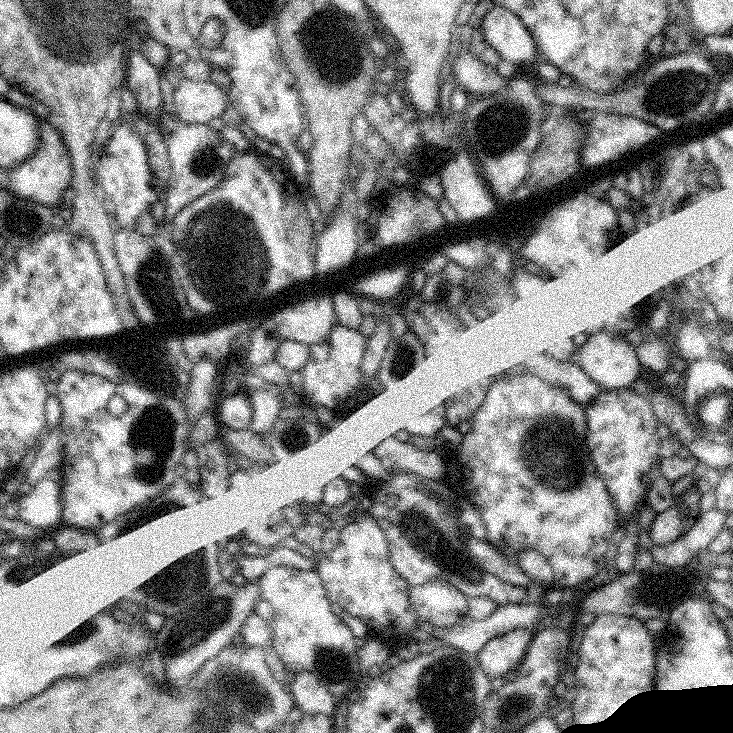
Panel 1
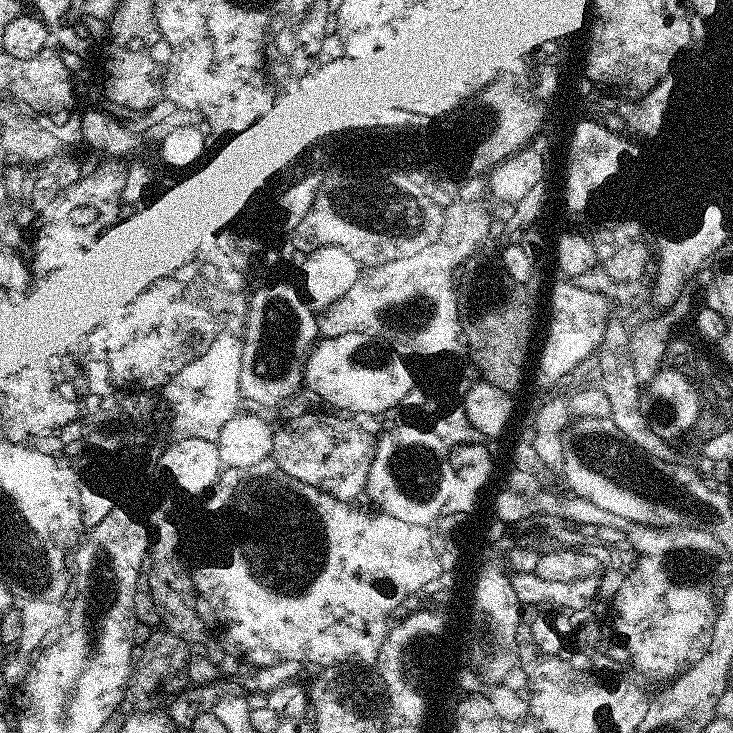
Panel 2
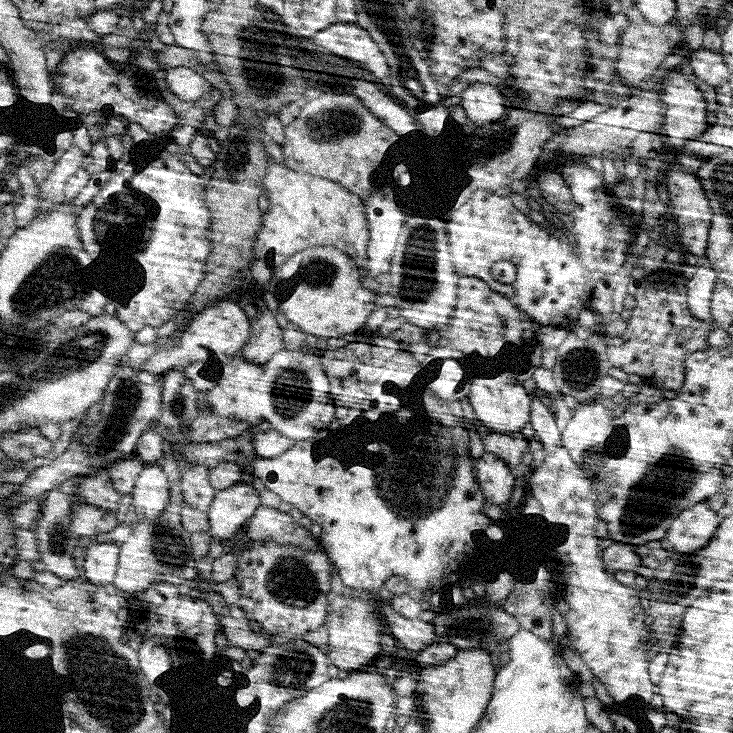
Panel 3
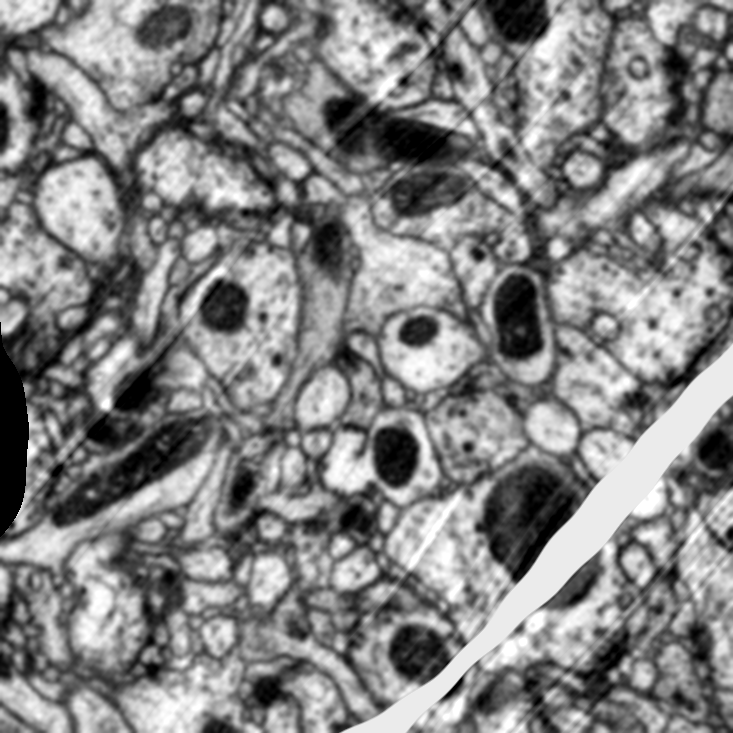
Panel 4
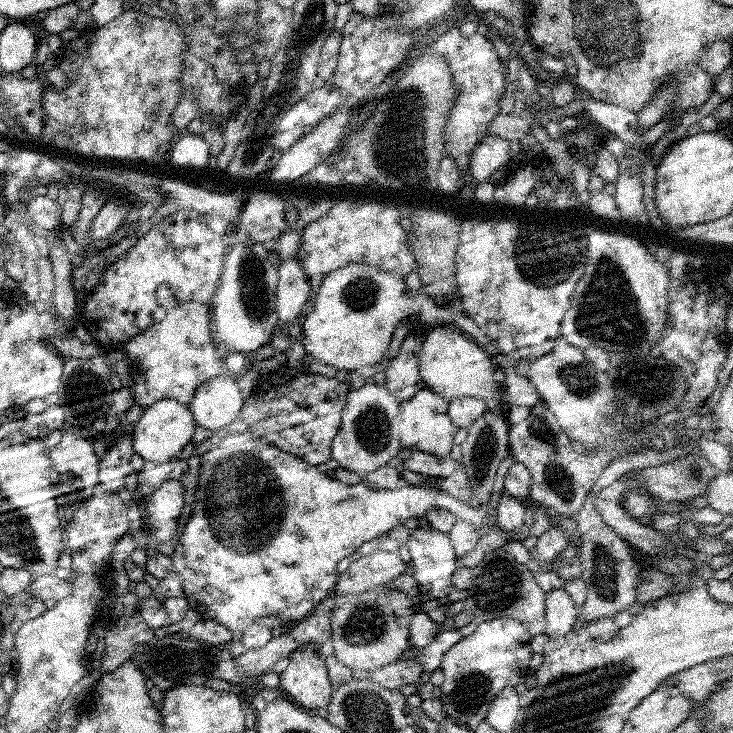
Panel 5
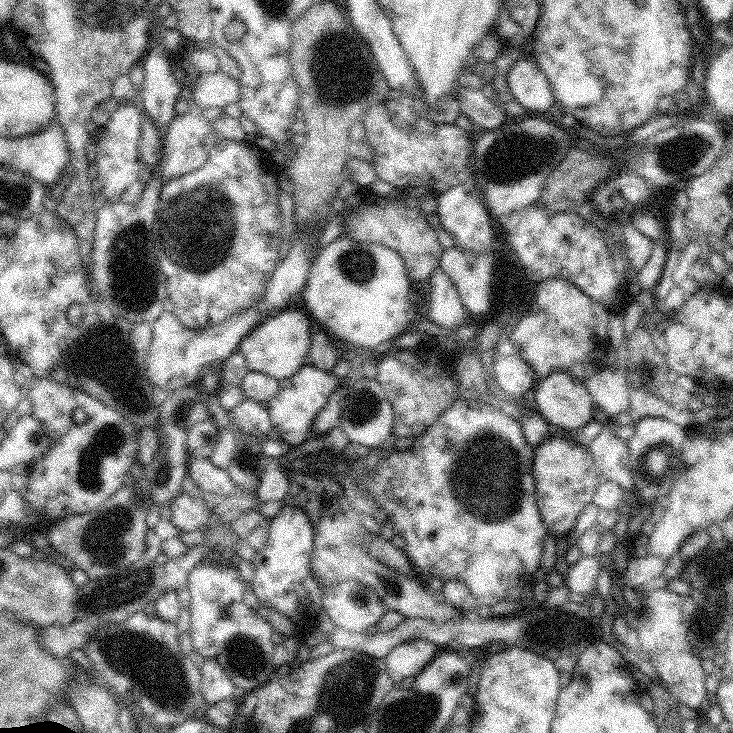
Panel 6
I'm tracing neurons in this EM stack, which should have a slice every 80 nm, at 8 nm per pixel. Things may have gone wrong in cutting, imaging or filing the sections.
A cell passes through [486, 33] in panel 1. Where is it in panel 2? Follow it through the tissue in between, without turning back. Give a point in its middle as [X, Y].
[184, 145]

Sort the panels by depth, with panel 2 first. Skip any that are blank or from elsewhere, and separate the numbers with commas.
2, 4, 3, 5, 6, 1

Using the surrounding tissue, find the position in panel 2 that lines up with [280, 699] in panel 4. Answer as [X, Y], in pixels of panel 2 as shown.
[479, 705]

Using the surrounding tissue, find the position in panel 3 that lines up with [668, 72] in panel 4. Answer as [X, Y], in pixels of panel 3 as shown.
[577, 18]

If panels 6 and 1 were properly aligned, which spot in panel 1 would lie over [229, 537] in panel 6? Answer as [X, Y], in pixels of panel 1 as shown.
[298, 545]

